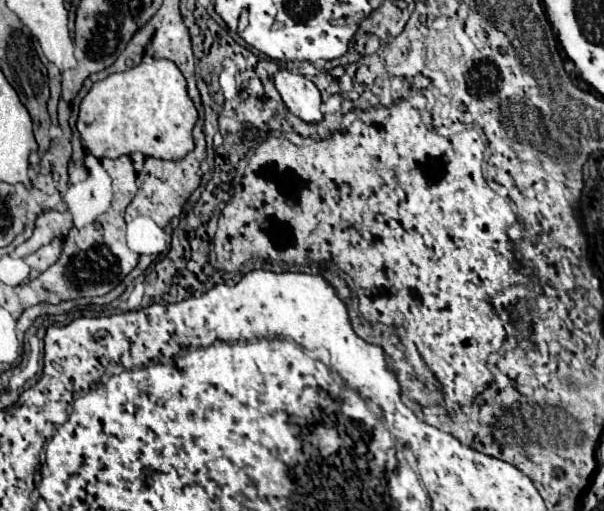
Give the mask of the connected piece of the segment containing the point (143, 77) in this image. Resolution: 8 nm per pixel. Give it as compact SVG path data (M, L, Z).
M148 59L132 69L112 73L106 79L96 81L88 95L82 99L76 127L80 131L84 147L92 151L98 159L102 157L114 159L120 155L132 155L136 151L156 159L182 159L194 149L192 127L196 125L196 119L198 113L192 99L188 97L186 79L180 73L180 69L168 59Z

